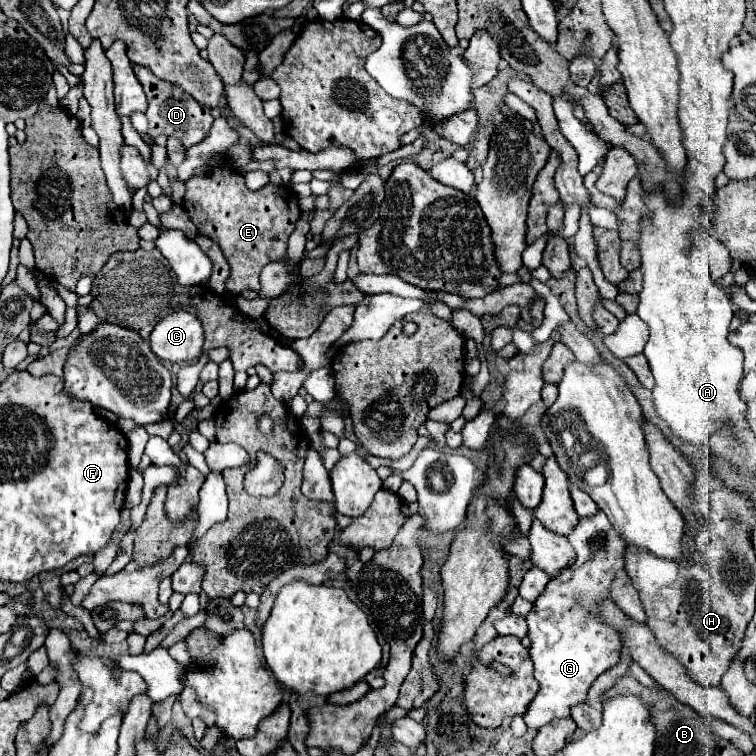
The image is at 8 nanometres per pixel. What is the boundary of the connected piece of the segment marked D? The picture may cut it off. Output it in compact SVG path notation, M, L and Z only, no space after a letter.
M131 62L131 66L133 66L133 72L135 72L137 80L141 82L143 90L147 94L147 100L149 100L149 110L145 112L145 116L149 120L147 134L153 136L153 138L157 138L159 134L163 134L163 136L175 136L175 138L181 140L181 144L185 148L201 142L207 136L209 128L211 128L211 122L207 122L207 118L211 118L211 110L207 106L201 106L195 98L191 98L189 94L185 94L175 84L159 80L149 68L133 64L133 62Z

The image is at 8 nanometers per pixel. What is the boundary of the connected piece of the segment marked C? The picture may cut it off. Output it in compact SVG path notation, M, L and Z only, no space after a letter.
M173 312L165 316L149 334L151 350L157 358L169 362L187 362L203 354L203 326L185 312Z

